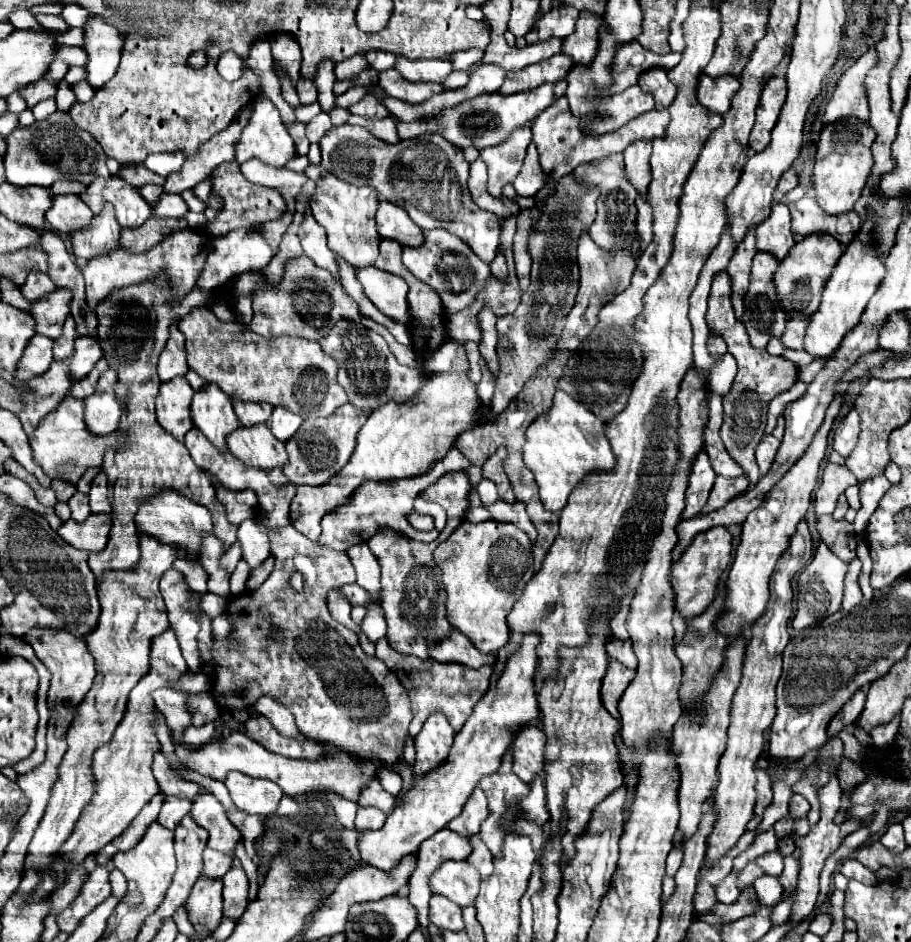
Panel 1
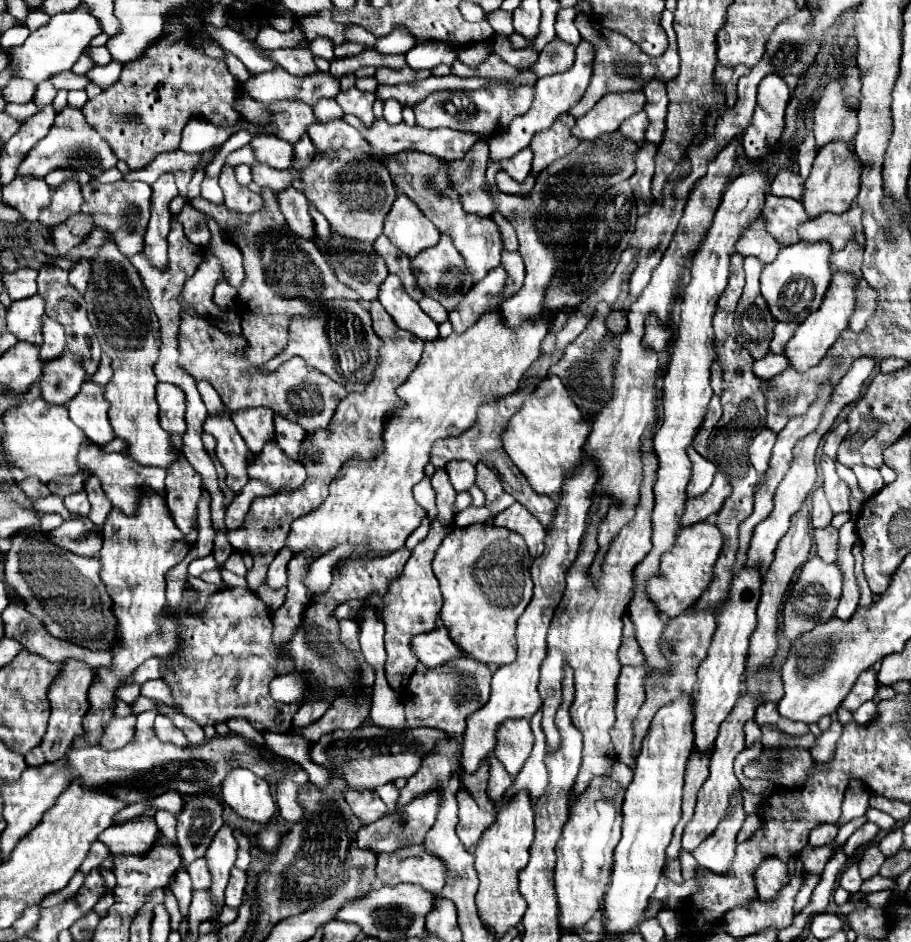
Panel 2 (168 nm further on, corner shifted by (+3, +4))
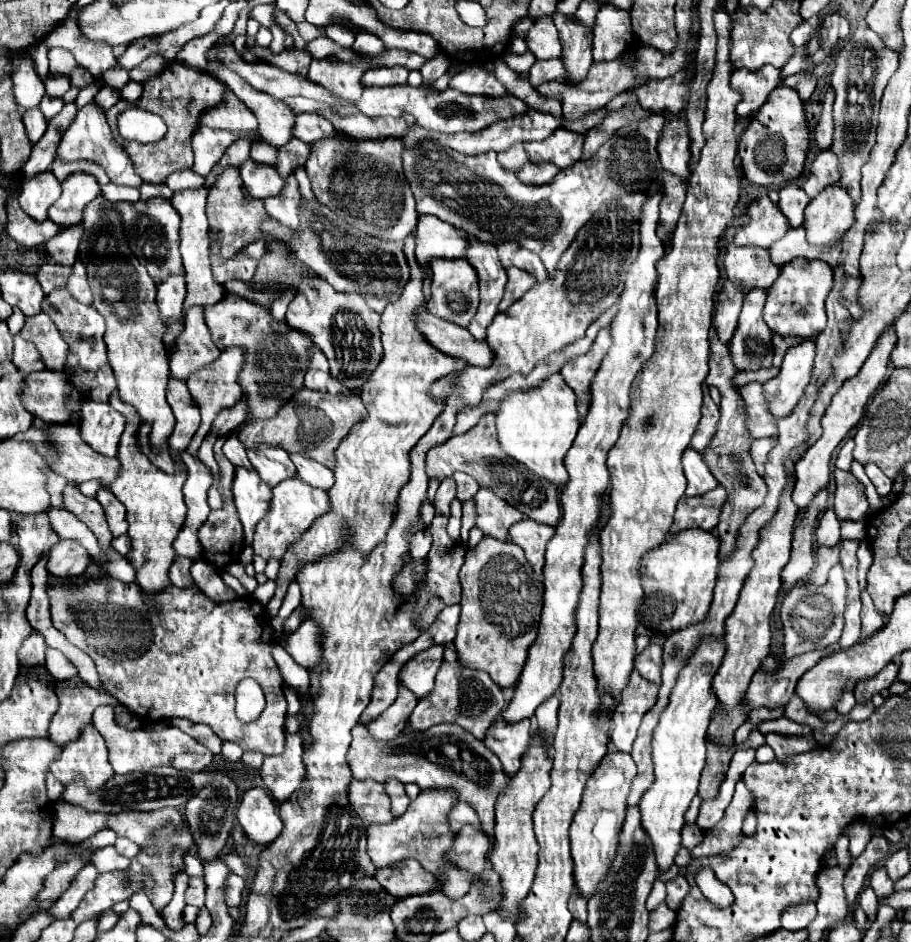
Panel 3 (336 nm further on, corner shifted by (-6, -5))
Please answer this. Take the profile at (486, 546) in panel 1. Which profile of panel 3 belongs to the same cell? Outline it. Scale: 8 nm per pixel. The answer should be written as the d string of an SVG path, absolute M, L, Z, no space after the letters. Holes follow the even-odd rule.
M485 535L477 547L467 549L459 579L463 587L461 617L457 623L457 637L453 641L459 663L463 667L487 671L499 687L509 687L517 683L517 675L521 675L521 667L525 665L529 643L533 641L533 635L537 635L537 619L543 607L543 583L535 577L521 547L511 541L493 539L489 535Z

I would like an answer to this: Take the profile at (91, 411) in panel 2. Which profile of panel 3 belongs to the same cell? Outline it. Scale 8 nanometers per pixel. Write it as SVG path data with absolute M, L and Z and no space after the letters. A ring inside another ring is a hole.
M85 399L81 405L81 437L97 453L105 457L117 457L119 441L125 431L125 417L109 407L109 403L99 403Z

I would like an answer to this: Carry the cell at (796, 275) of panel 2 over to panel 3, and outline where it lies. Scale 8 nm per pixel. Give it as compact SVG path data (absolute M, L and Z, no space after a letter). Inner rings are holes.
M797 257L791 263L785 263L781 267L781 275L777 277L777 283L769 287L763 321L769 325L773 333L779 335L797 335L803 339L817 337L821 329L825 329L825 299L833 285L833 269L829 263L819 259L803 259Z

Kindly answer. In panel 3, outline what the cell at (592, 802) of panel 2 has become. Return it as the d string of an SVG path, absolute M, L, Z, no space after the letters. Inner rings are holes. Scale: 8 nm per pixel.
M615 751L613 755L605 755L601 765L593 771L581 799L581 807L575 813L571 823L571 859L573 859L573 877L575 887L585 899L591 899L597 893L599 883L611 871L619 835L625 821L627 797L631 789L631 781L637 775L635 763L629 753Z

